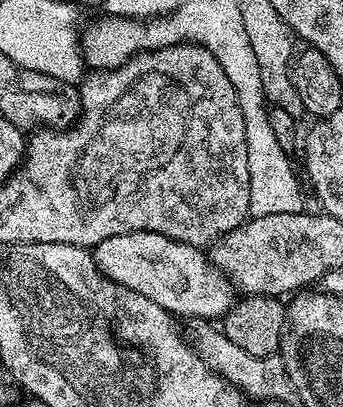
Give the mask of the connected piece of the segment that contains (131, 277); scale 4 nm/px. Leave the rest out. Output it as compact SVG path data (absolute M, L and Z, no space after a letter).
M133 230L120 236L108 236L108 240L93 247L92 253L102 275L111 278L116 284L124 284L124 288L132 288L132 292L140 292L140 296L160 304L160 308L178 318L188 316L210 318L206 320L221 319L230 310L236 298L236 291L230 279L221 274L217 267L212 266L203 249L172 240L168 236L160 236L160 232Z

